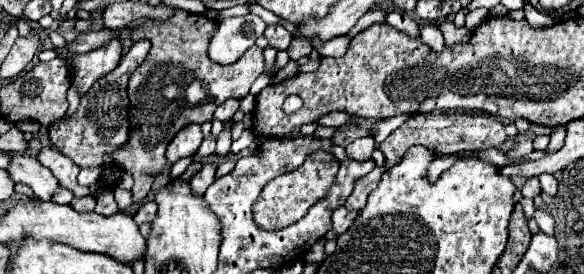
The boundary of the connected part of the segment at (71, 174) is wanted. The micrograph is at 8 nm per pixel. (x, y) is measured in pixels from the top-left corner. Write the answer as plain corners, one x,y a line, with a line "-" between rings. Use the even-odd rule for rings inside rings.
44,146
38,152
38,160
40,160
42,166
46,166
54,174
58,184
71,190
75,197
81,198
93,195
89,187
80,186
76,182
76,176
80,172
80,168
68,156
62,156
58,150
54,150
50,146

